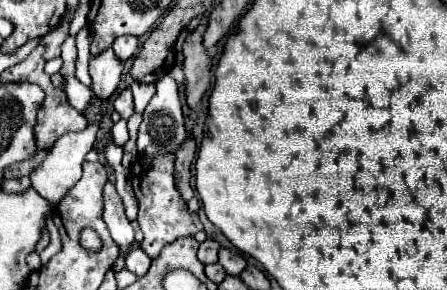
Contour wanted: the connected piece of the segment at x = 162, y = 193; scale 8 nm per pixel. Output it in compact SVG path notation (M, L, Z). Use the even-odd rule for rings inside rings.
M139 154L135 164L131 166L131 186L135 190L135 196L139 200L139 226L145 234L141 242L141 250L149 258L157 258L163 250L163 246L175 242L181 236L193 236L203 230L203 224L199 222L197 214L189 214L187 202L181 198L175 178L173 178L173 158L175 154L161 154L161 156L145 156Z

